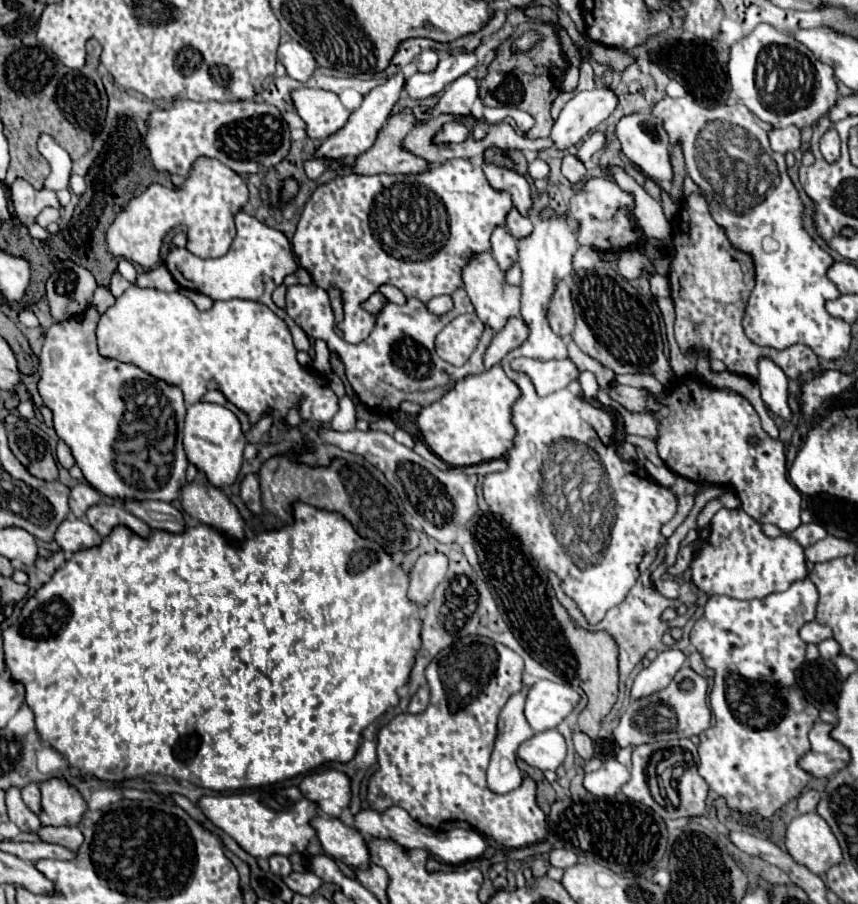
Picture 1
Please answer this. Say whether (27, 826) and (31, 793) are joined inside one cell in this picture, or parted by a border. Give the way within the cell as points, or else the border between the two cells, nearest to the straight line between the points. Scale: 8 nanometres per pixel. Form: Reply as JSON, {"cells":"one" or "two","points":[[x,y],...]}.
{"cells":"two","points":[[20,789],[23,797],[23,802],[25,802],[25,804],[33,812],[35,812],[35,814],[39,815]]}

